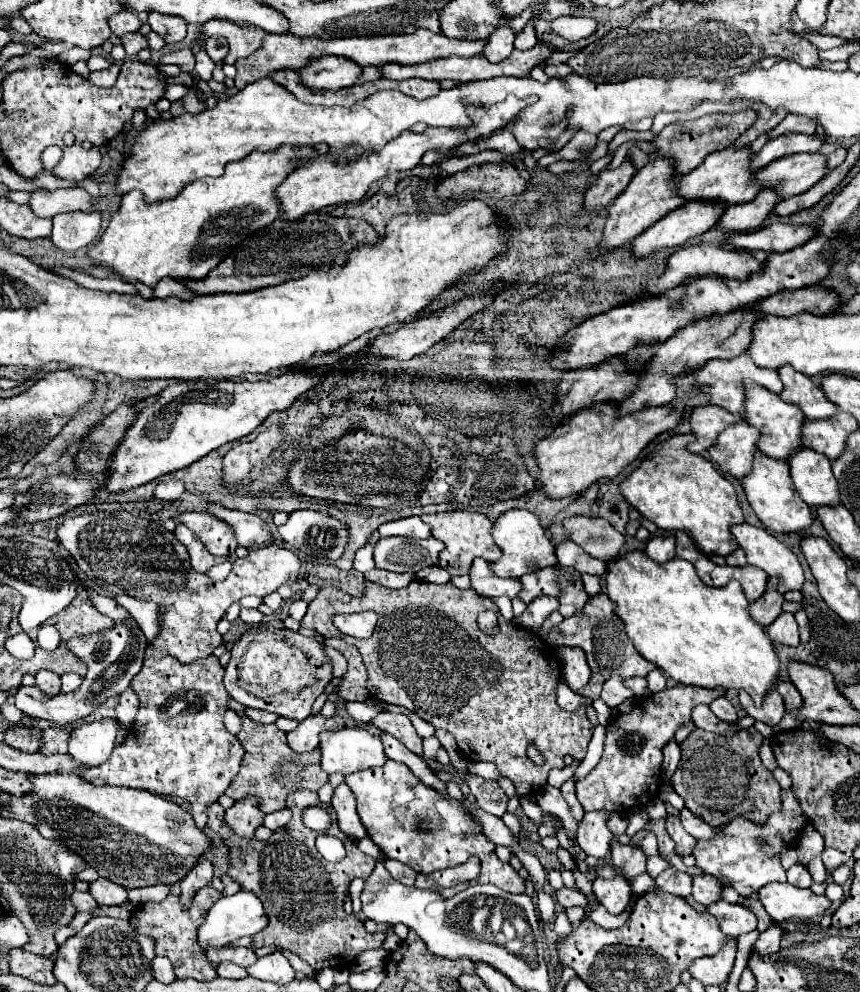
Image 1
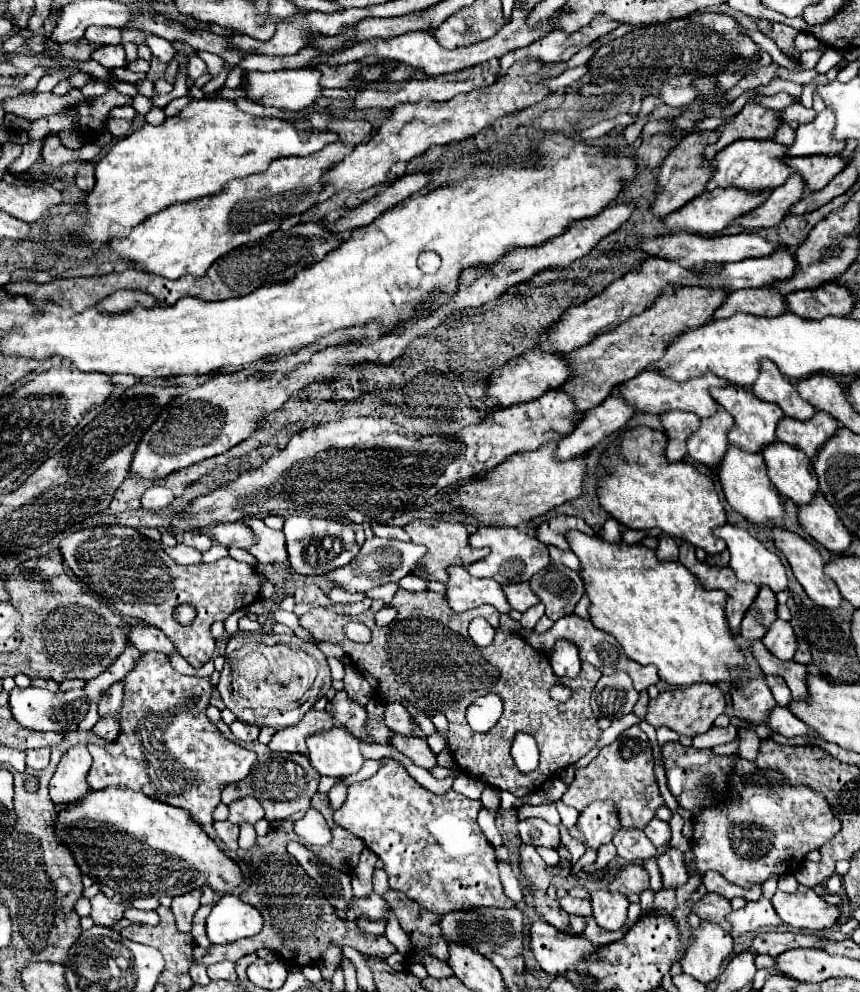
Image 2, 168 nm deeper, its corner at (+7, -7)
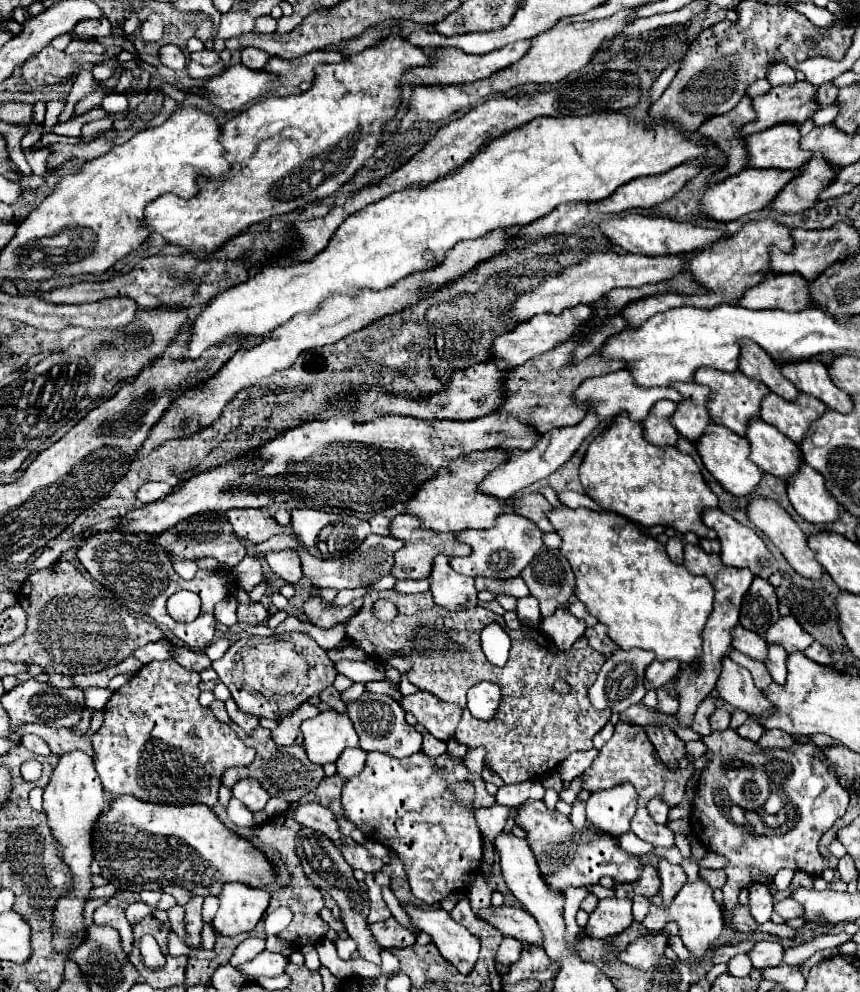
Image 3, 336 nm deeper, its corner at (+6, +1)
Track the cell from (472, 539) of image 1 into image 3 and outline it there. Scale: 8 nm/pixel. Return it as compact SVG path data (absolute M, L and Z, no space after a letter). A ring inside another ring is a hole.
M409 513L397 515L391 521L391 535L405 541L405 547L395 553L395 567L391 571L397 579L425 579L425 577L429 577L431 575L431 563L433 563L435 555L457 557L457 555L469 555L471 553L471 547L459 543L455 533L435 533L435 531L427 531L427 529L421 527L419 519L415 519Z

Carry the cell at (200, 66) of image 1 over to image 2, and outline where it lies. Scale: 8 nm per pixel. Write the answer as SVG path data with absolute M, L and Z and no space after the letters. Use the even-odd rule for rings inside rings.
M198 55L190 57L190 59L188 59L188 77L198 79L198 77L204 75L204 73L206 73L206 63L204 63Z

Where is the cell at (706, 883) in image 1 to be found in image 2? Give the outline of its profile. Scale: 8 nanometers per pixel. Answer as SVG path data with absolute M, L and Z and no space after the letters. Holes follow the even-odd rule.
M706 893L706 895L694 905L694 913L696 913L700 919L720 923L726 931L732 929L732 925L726 921L726 917L732 913L732 905L730 905L728 899L724 899L724 897L718 895L718 893Z

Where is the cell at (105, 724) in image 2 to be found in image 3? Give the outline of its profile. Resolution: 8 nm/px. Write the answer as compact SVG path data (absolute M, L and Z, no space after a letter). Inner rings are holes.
M89 687L85 689L85 697L87 697L87 711L93 715L95 711L103 711L105 709L105 703L109 701L111 697L111 691L109 689L99 689L99 687Z

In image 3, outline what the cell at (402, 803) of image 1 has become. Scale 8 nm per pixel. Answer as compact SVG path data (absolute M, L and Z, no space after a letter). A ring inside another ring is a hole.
M373 751L367 755L365 769L345 783L341 803L345 819L349 819L357 829L361 829L367 839L383 843L401 859L413 895L425 905L439 903L453 893L467 893L467 889L479 875L483 861L483 835L475 821L475 809L491 807L495 803L495 797L485 791L485 781L481 779L481 775L469 773L463 763L451 761L447 753L437 759L429 759L423 753L415 753L407 759L391 759L389 755ZM433 763L443 763L441 771L435 771ZM461 781L469 781L475 787L471 809L459 799L449 797L449 787Z

